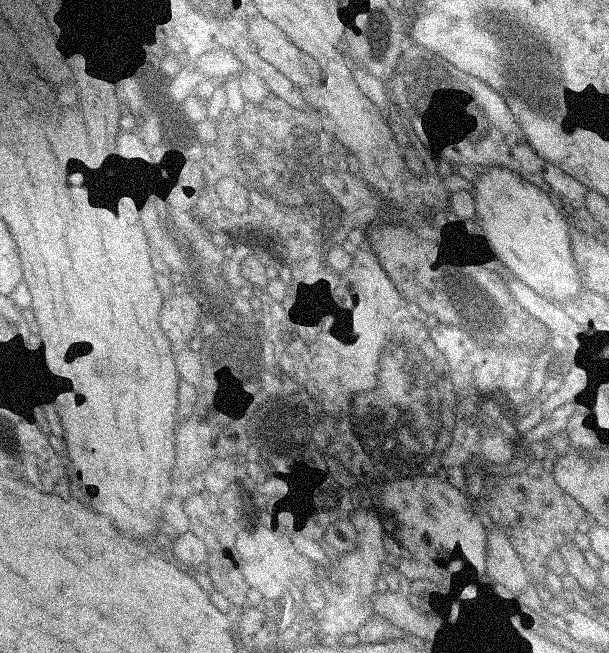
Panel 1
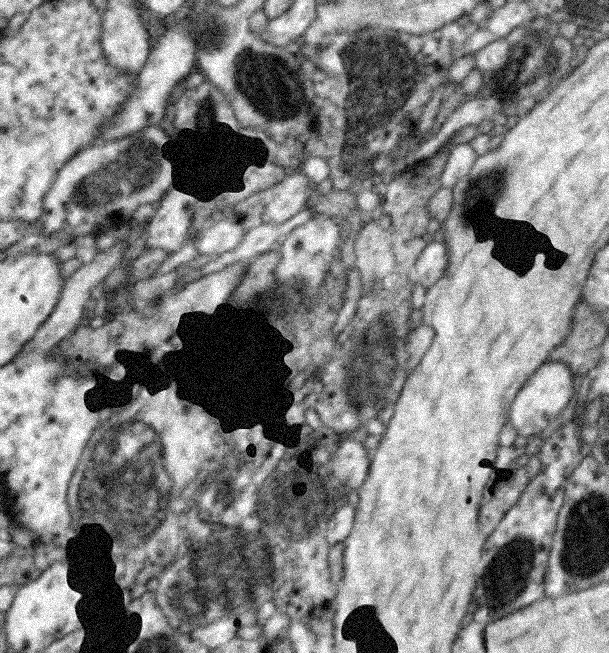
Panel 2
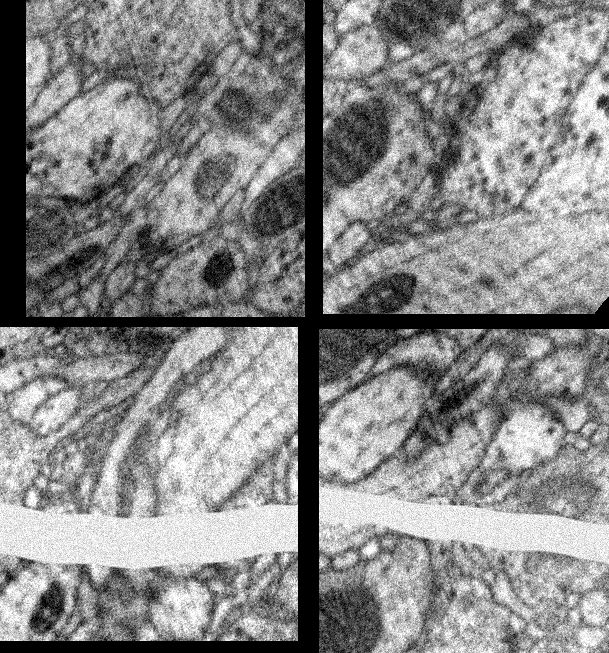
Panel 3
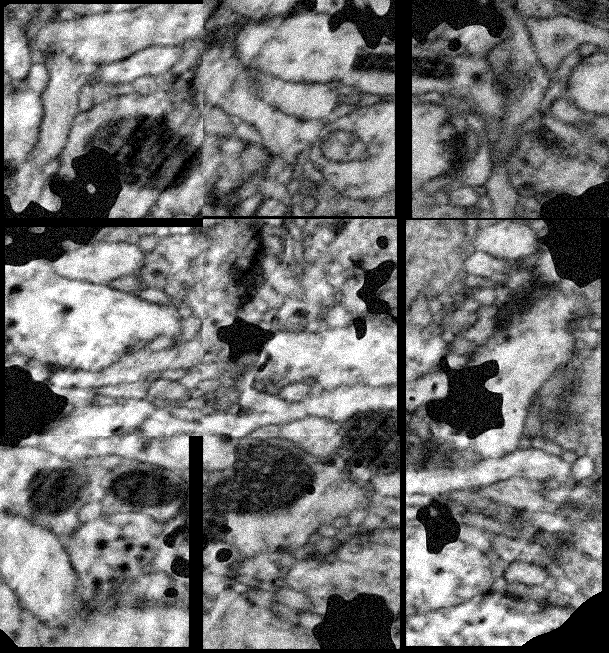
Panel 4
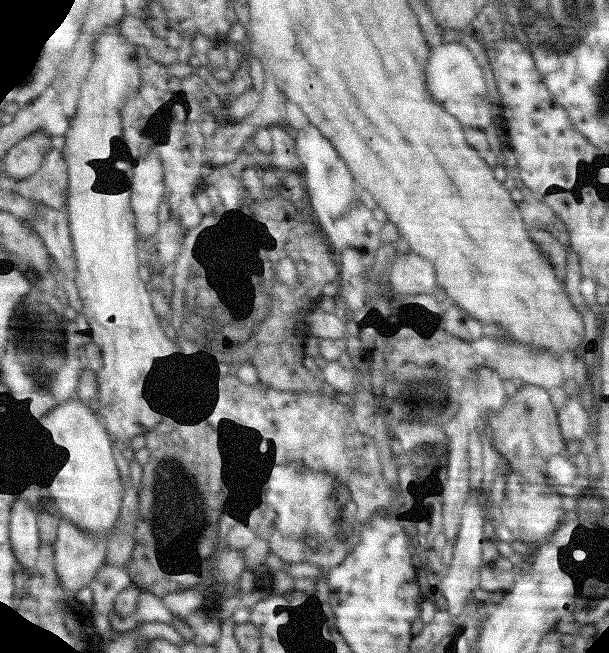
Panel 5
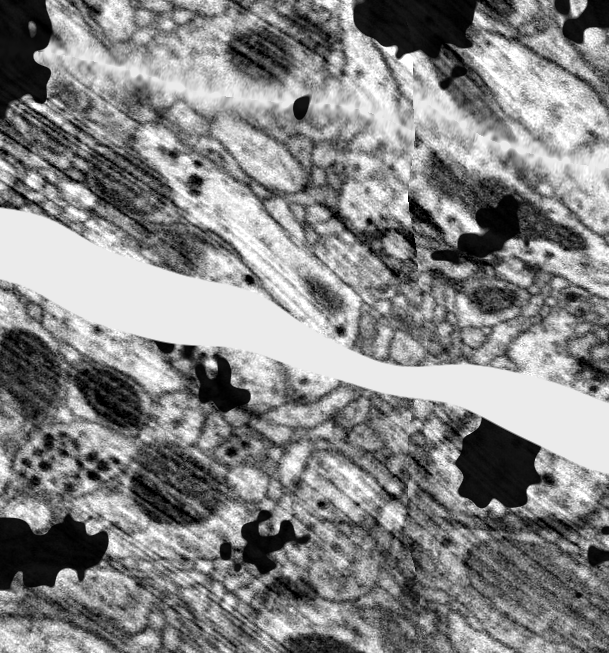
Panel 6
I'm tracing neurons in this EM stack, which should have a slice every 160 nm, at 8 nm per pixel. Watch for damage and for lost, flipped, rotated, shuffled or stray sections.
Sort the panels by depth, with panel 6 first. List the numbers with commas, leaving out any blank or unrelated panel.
6, 4, 3, 5, 1, 2

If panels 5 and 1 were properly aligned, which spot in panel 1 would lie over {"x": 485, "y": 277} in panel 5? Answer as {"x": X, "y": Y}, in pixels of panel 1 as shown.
{"x": 125, "y": 381}

